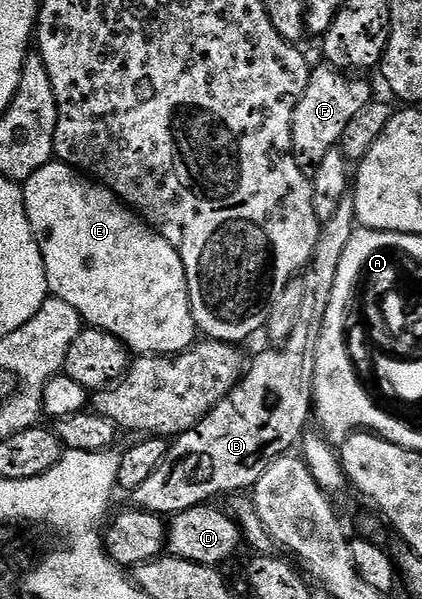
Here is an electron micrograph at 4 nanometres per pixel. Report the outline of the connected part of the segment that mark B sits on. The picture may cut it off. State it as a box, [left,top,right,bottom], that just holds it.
[131,196,357,516]

